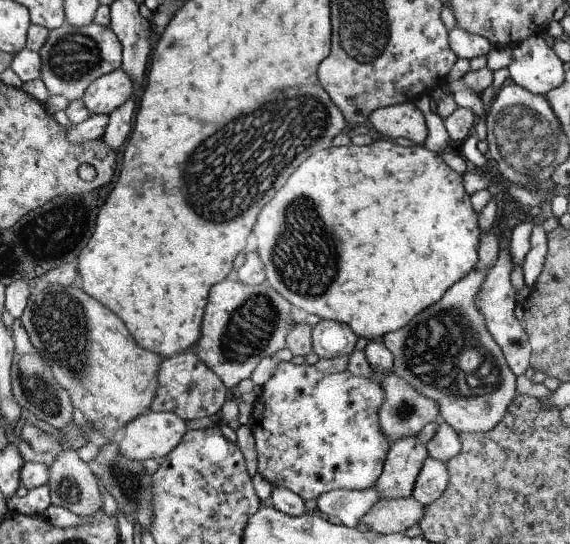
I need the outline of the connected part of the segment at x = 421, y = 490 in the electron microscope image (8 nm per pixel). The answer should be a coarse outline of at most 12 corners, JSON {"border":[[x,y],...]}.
{"border":[[426,456],[411,497],[436,501],[448,478],[445,464]]}

